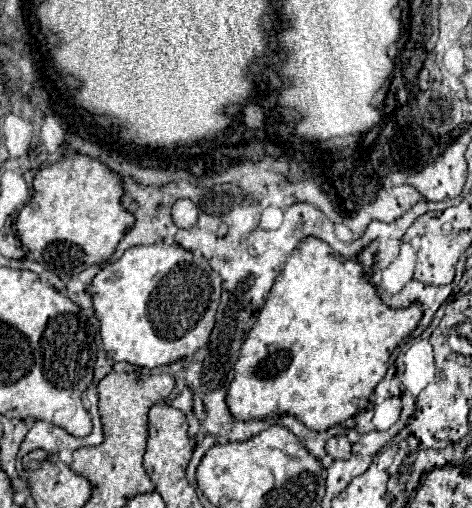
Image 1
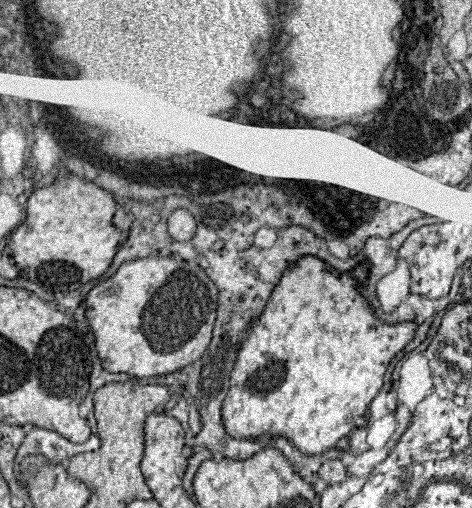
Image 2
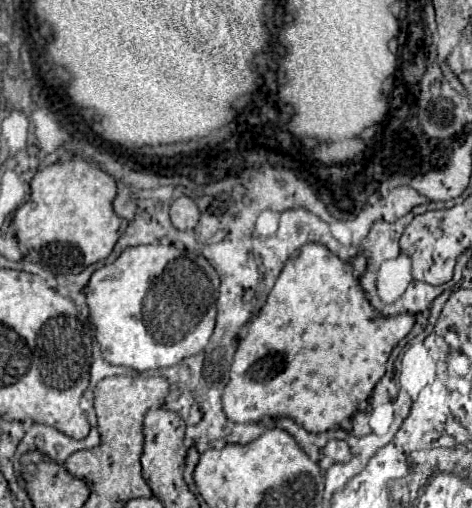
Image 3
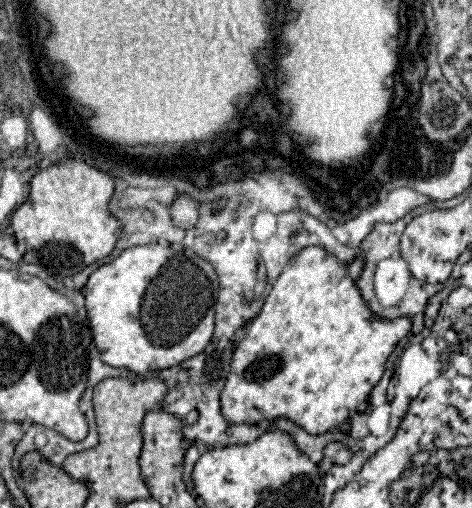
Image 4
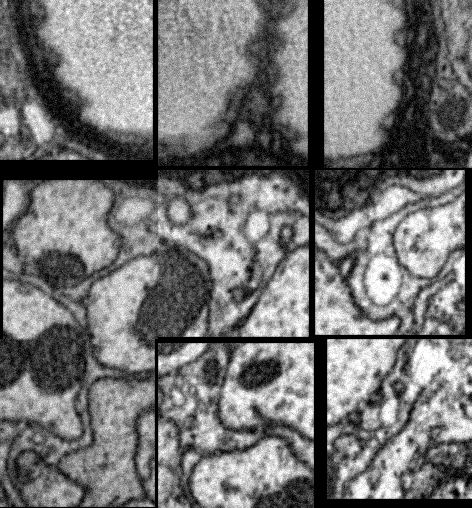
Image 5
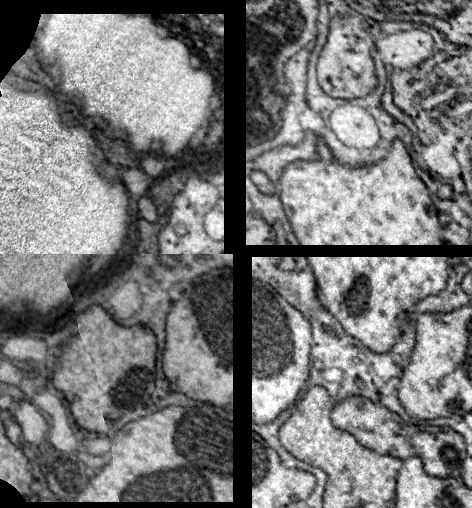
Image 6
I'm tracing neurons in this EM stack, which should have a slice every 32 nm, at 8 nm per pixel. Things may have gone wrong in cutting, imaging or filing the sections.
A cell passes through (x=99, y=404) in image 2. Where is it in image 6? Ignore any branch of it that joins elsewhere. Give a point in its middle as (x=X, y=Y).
(x=359, y=477)

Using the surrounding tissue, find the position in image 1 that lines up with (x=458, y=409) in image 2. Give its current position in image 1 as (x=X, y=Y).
(x=461, y=397)

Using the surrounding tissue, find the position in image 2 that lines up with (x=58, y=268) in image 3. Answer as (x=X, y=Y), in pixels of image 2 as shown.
(x=54, y=286)

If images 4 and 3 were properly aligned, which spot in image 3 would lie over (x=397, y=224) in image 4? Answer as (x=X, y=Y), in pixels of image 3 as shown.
(x=397, y=224)

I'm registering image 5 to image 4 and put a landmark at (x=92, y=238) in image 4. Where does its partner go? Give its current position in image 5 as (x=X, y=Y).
(x=94, y=249)

